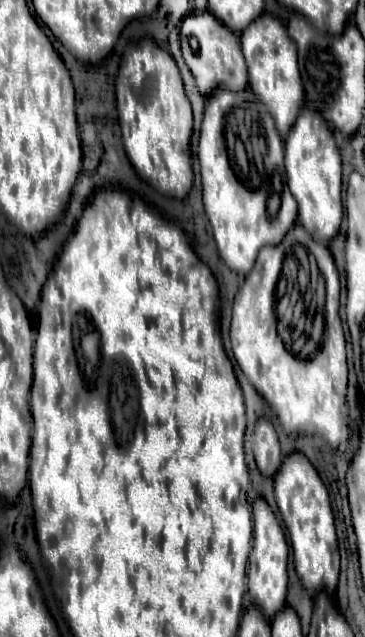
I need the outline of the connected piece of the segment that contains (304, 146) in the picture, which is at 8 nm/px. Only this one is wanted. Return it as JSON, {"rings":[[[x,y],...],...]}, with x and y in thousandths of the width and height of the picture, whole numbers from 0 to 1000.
{"rings":[[[833,170],[816,179],[811,195],[784,214],[784,276],[789,276],[789,295],[816,317],[816,349],[866,380],[904,383],[904,377],[926,367],[937,349],[937,254],[904,198],[871,176],[849,170]]]}

